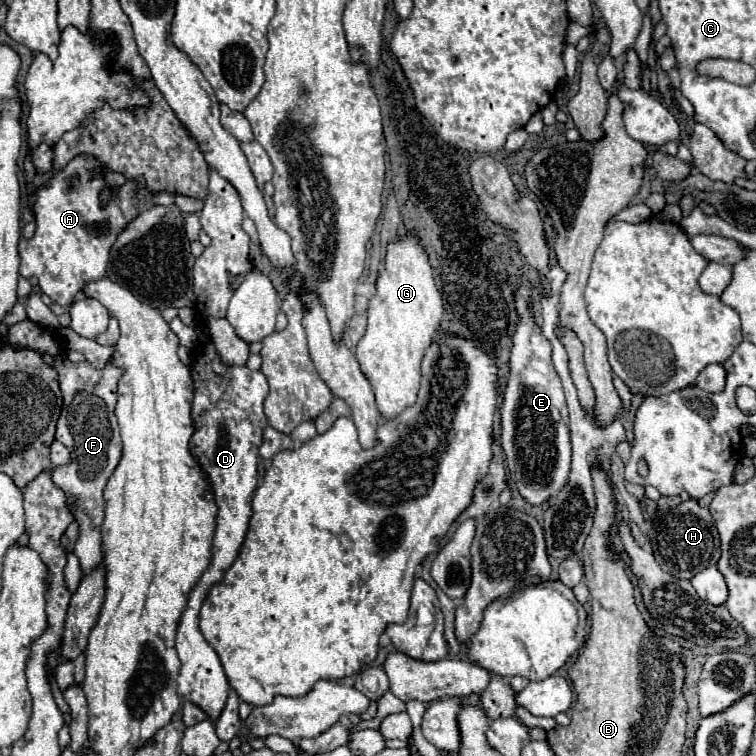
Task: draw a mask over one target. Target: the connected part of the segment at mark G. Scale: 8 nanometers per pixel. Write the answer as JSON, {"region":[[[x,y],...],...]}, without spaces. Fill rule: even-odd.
{"region":[[[416,236],[398,240],[388,246],[384,270],[376,282],[376,296],[368,302],[366,334],[356,344],[360,370],[372,384],[376,406],[386,420],[392,420],[414,404],[420,388],[420,362],[432,344],[436,328],[442,322],[444,306],[432,280],[432,268]]]}

